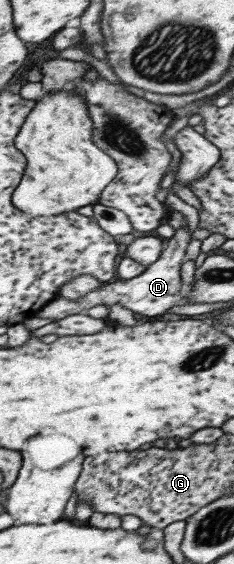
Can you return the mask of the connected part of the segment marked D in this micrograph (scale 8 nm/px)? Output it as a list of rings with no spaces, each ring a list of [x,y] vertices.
[[[184,224],[180,228],[173,230],[173,235],[164,240],[163,249],[160,251],[158,259],[148,265],[142,271],[142,274],[130,278],[130,280],[113,279],[106,281],[101,283],[100,287],[90,290],[86,295],[82,295],[82,297],[76,300],[68,300],[58,294],[44,306],[40,307],[40,310],[35,312],[35,316],[38,318],[50,318],[50,320],[56,321],[70,314],[84,313],[87,308],[92,308],[92,306],[109,307],[112,304],[118,304],[118,306],[122,306],[122,308],[126,308],[126,310],[132,313],[148,316],[152,319],[162,317],[167,314],[170,308],[187,304],[186,298],[182,294],[183,286],[179,277],[179,268],[183,262],[189,241],[190,231],[186,224]]]

